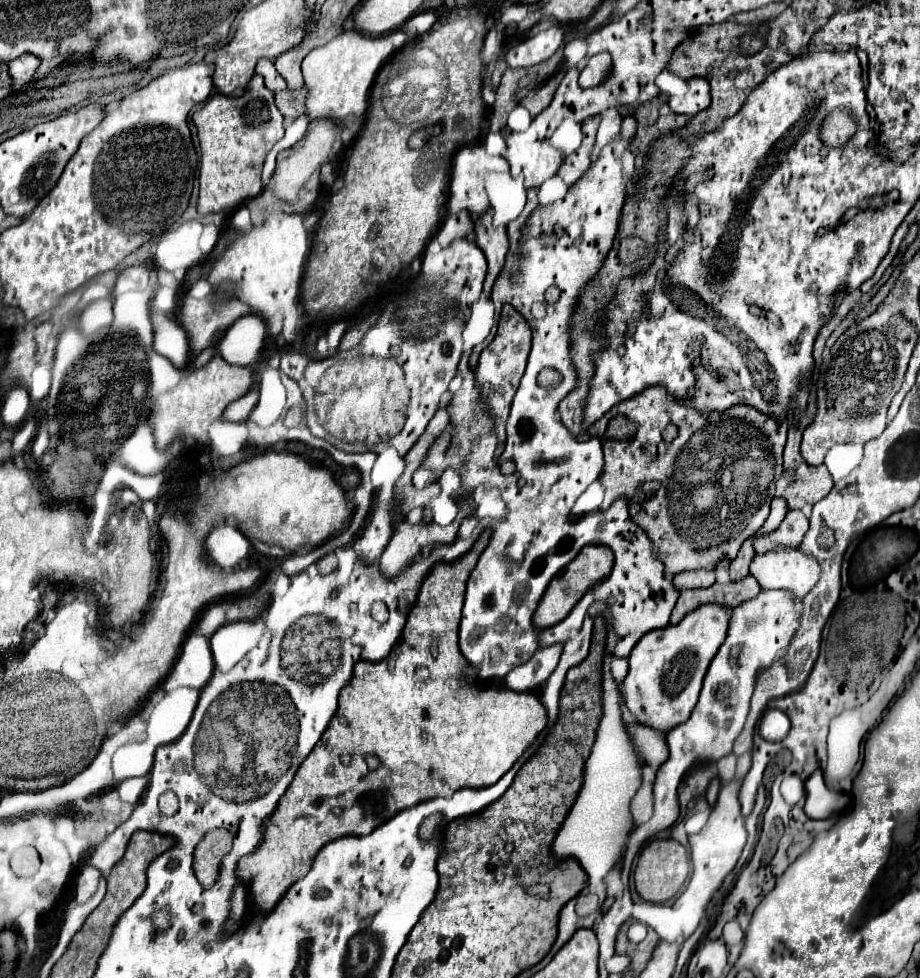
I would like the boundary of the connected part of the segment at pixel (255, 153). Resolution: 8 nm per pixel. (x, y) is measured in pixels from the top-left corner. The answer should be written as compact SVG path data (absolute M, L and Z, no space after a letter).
M253 76L239 100L215 94L193 114L201 144L201 176L199 176L199 214L231 210L241 200L255 198L261 190L261 168L267 152L283 138L283 116L275 106L273 92L263 84L261 76Z

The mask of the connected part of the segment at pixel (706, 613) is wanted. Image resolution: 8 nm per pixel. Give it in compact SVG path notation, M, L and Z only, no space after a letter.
M703 604L681 618L679 624L669 624L661 630L651 630L631 650L629 672L623 680L625 704L635 714L639 724L669 732L691 716L697 704L703 676L719 646L725 642L731 608L721 604Z

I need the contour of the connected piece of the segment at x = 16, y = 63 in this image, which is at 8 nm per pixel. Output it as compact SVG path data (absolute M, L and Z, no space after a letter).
M25 54L23 58L9 62L9 74L17 84L27 84L33 78L33 74L37 72L39 64L41 64L41 60L37 56Z

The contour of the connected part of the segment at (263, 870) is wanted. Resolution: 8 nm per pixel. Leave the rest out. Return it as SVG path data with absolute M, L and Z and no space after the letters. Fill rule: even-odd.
M481 534L481 538L477 538L477 542L473 544L473 550L469 554L465 554L465 558L459 558L457 562L451 562L451 564L437 564L433 566L433 570L425 576L425 580L421 582L421 588L419 588L419 596L415 600L415 604L411 606L409 610L409 616L407 616L407 622L405 622L405 628L399 636L399 640L395 642L393 650L389 652L387 658L383 658L381 662L357 662L355 666L355 674L353 674L353 680L349 682L349 686L345 686L341 690L341 696L339 696L339 710L335 714L335 718L331 720L329 728L325 730L323 738L319 740L319 744L311 750L311 754L303 760L303 764L299 766L299 770L295 772L295 778L291 782L291 786L287 788L285 796L281 798L277 810L273 812L273 816L267 820L265 824L265 838L261 842L261 846L241 858L239 866L237 866L237 874L241 880L249 880L249 888L251 888L251 894L253 894L253 900L257 904L257 908L261 912L269 912L273 910L273 906L281 900L281 896L291 888L291 884L299 878L303 878L309 868L311 868L311 862L315 858L315 854L331 840L335 838L341 838L341 836L351 836L351 834L369 834L371 830L375 830L377 826L381 826L383 822L391 820L397 812L409 808L409 806L415 806L417 802L423 802L423 800L431 800L431 798L437 798L437 796L451 796L453 792L461 790L461 788L485 788L485 786L491 786L495 784L519 758L521 754L531 746L531 742L537 738L537 734L545 728L547 724L547 714L545 714L545 706L541 702L541 698L535 694L535 692L515 692L515 690L509 690L509 688L501 688L501 686L491 686L491 688L477 688L473 686L465 674L469 674L469 662L465 662L461 658L461 650L459 650L459 618L461 618L461 608L463 608L463 600L465 600L465 582L473 570L473 566L477 564L477 558L481 556L481 550L485 548L485 542L489 542L489 534ZM439 638L439 654L437 658L433 658L429 654L429 644ZM417 666L427 666L429 672L431 672L431 678L427 682L421 682L415 678L415 670ZM343 752L349 752L351 754L351 762L349 764L341 764L341 754ZM367 756L375 756L379 760L379 766L375 770L371 770L367 766ZM333 766L333 774L329 774L327 770Z

